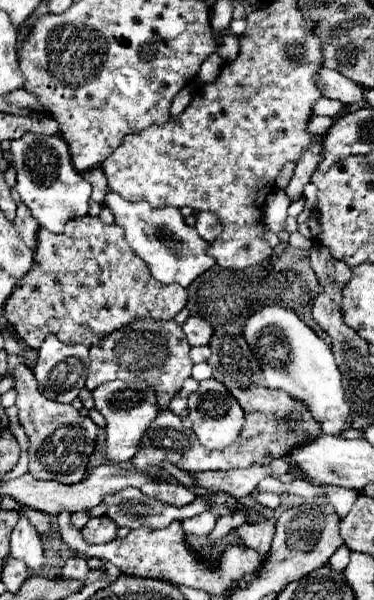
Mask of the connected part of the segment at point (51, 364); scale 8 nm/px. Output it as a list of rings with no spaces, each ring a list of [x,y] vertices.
[[[48,336],[44,344],[40,346],[40,356],[34,368],[40,394],[56,402],[70,404],[78,396],[78,392],[84,388],[88,366],[90,366],[90,358],[88,358],[86,346],[64,346],[56,336]]]

